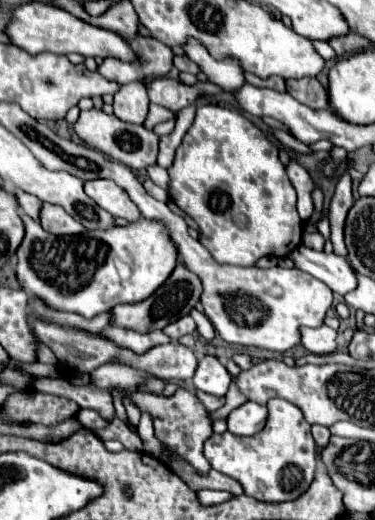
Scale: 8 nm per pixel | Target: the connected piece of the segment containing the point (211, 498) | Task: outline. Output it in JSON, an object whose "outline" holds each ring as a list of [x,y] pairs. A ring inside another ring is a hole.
{"outline":[[[200,490],[198,498],[204,504],[220,504],[224,500],[230,500],[232,494],[230,492],[218,492],[218,490]]]}

